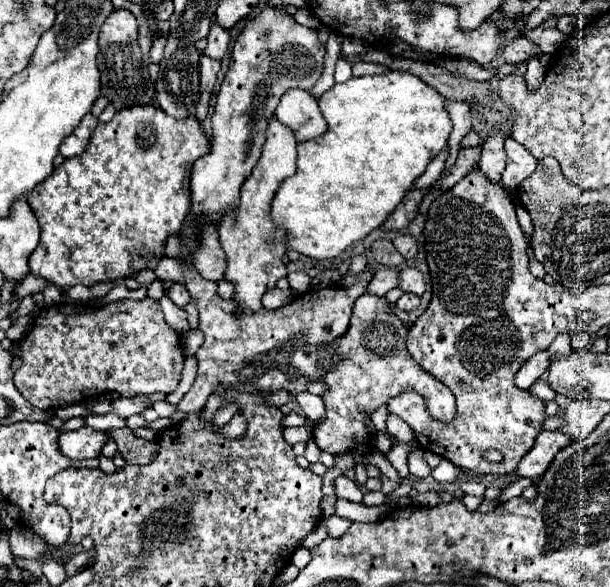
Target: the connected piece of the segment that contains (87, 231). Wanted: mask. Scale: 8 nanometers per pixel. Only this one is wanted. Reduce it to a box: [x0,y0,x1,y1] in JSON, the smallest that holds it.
[27,106,209,288]

